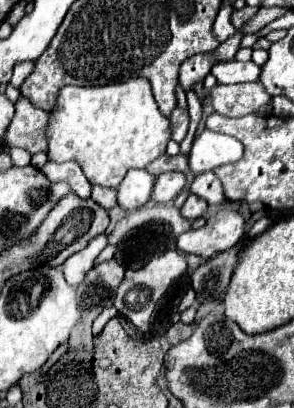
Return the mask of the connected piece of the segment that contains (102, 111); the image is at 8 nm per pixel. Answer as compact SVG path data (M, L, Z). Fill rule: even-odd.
M133 78L119 84L105 86L65 86L59 92L57 106L51 112L49 122L49 152L47 156L55 162L77 160L91 184L117 188L125 178L125 172L131 168L145 168L149 162L159 158L165 152L167 142L171 140L169 118L161 116L151 86L147 80Z

